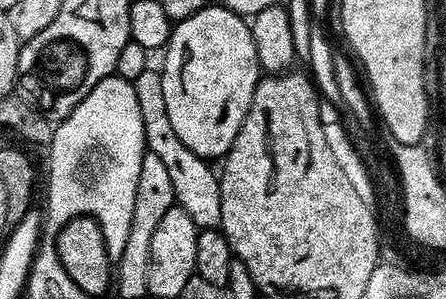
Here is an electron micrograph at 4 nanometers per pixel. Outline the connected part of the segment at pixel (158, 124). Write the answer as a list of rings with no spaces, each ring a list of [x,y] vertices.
[[[150,68],[142,72],[135,79],[133,87],[135,88],[135,100],[139,100],[139,116],[143,116],[143,132],[145,133],[145,144],[148,153],[159,156],[159,160],[163,160],[163,164],[167,168],[167,173],[171,176],[171,188],[175,188],[175,196],[177,197],[176,205],[183,208],[183,212],[187,212],[187,216],[191,216],[191,220],[195,220],[198,228],[217,228],[221,225],[221,179],[216,169],[212,170],[210,163],[206,159],[200,158],[195,152],[191,152],[191,148],[187,148],[187,144],[183,144],[183,140],[179,140],[179,136],[175,136],[175,128],[171,128],[171,120],[167,116],[167,104],[163,101],[163,80],[160,73],[156,69]]]

